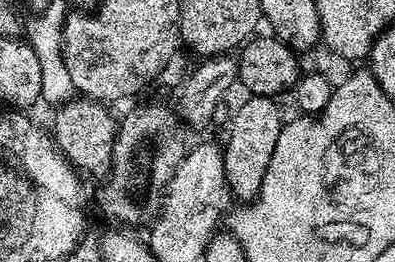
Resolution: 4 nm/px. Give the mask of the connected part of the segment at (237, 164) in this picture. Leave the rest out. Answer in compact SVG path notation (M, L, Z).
M250 95L236 110L224 145L225 181L228 189L241 198L240 201L252 201L261 191L263 176L267 174L267 164L277 148L277 140L283 117L273 98Z

